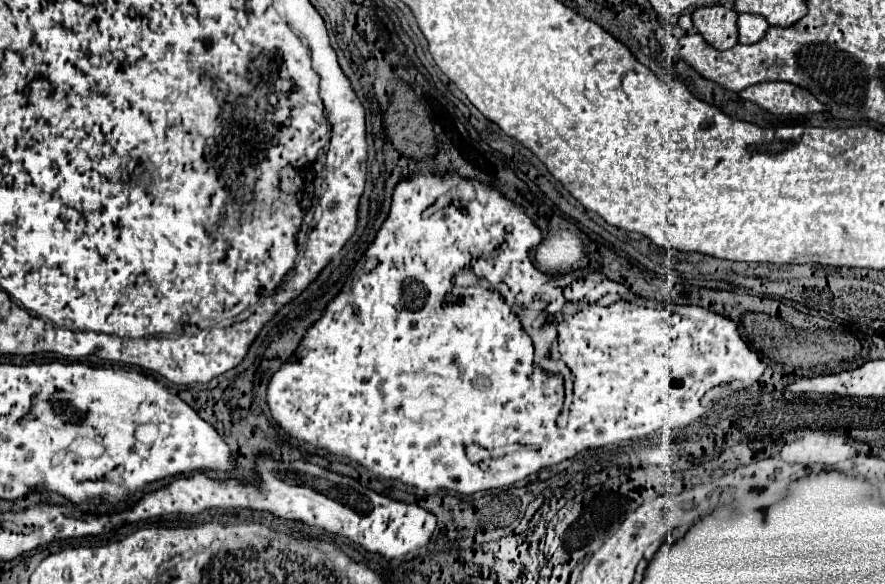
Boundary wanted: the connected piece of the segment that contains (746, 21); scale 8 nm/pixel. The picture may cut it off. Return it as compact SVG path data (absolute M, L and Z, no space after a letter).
M740 15L738 17L738 33L740 33L740 43L752 45L758 43L768 29L768 21L758 15Z

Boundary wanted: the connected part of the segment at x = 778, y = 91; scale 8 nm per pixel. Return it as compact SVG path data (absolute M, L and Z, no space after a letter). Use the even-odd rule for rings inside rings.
M756 83L738 93L742 99L756 103L772 115L810 115L822 113L826 107L806 89L792 83Z

